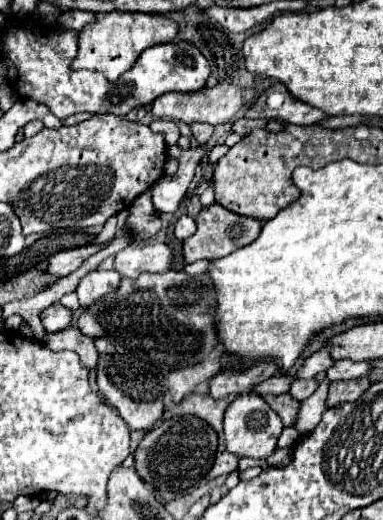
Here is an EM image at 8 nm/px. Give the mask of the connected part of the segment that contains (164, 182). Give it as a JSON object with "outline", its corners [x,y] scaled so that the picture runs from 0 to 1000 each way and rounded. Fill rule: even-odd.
{"outline":[[[462,281],[452,285],[452,300],[473,300],[467,327],[452,338],[426,338],[394,362],[399,400],[410,408],[457,408],[488,373],[493,350],[504,346],[509,308],[493,308],[483,296],[473,296],[473,285],[462,285]]]}

